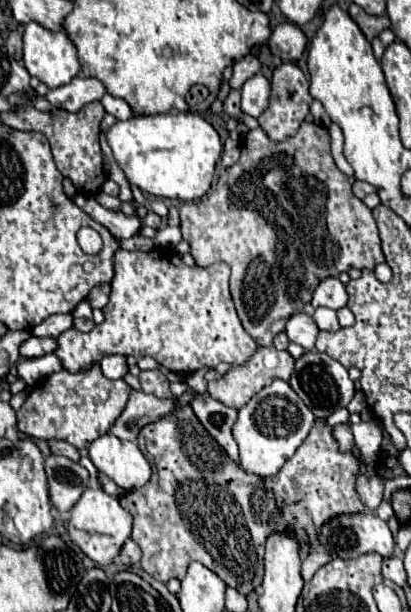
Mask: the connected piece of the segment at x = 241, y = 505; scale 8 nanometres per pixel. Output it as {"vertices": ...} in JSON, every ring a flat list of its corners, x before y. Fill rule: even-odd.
{"vertices":[[143,370,139,374,139,382,145,394,177,402,169,414,165,414,157,422,143,426,143,430,139,432,139,448,151,460,153,476,145,486,123,494,119,500,121,506,133,516,131,538,143,550,141,568,159,582,167,584,171,578,183,580,187,566,197,560,205,564,209,570,213,570,217,576,221,576,227,586,233,586,247,596,263,580,265,538,271,532,291,528,299,540,303,536,309,536,309,540,317,544,319,528,333,516,363,512,363,502,355,492,359,460,351,454,339,452,337,442,331,436,331,428,325,426,323,420,315,422,309,436,303,440,297,452,285,462,279,474,275,474,275,478,261,478,255,474,247,474,225,454,225,450,211,438,211,434,193,414,191,406,179,404,179,398,171,394,169,380,165,378,165,374,161,374,159,370]]}

